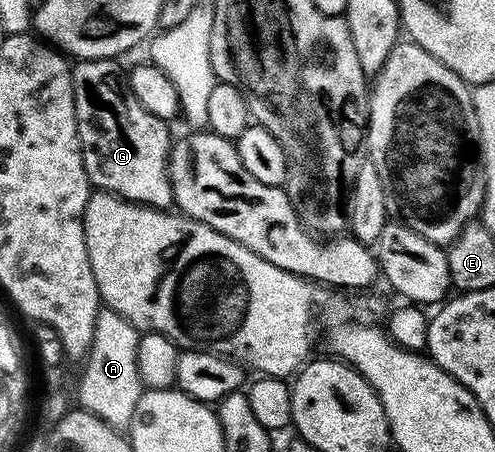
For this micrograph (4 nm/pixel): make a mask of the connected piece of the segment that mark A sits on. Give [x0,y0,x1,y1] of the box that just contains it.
[79,308,142,432]

